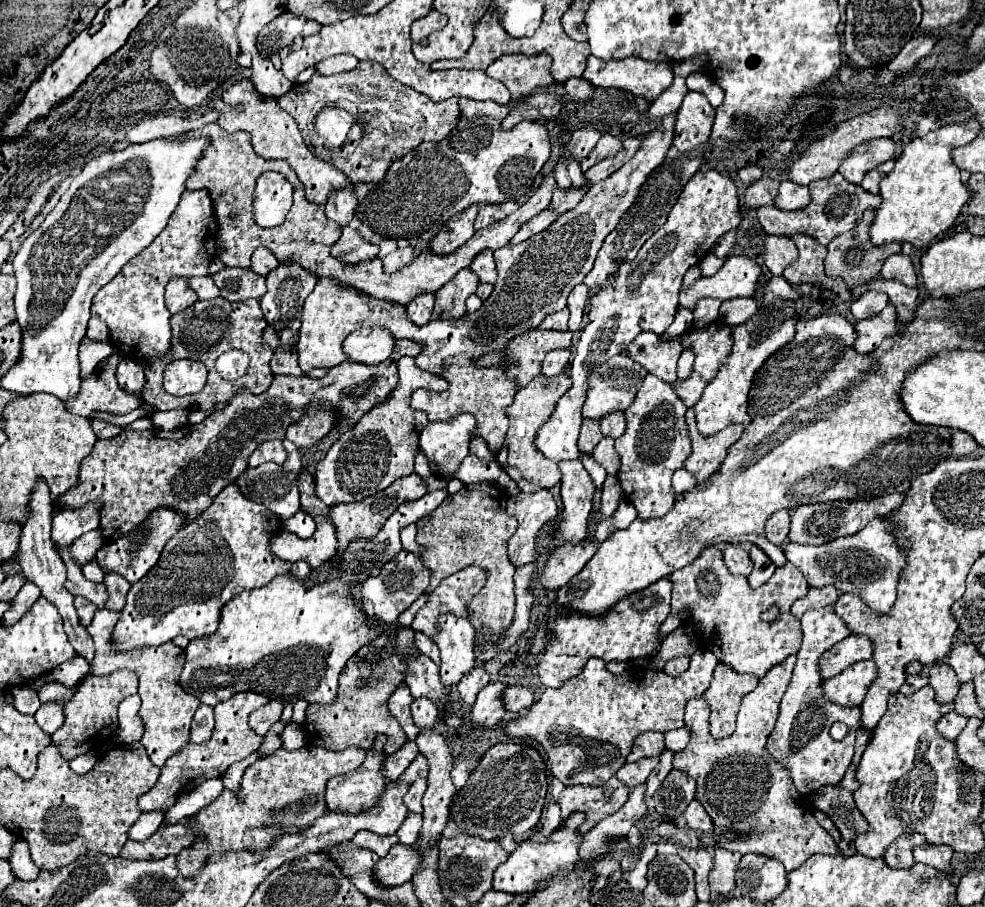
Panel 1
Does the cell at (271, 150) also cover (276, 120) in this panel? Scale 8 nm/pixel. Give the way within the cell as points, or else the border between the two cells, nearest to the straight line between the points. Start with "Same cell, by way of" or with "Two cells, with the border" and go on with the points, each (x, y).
Same cell, by way of (277, 134)

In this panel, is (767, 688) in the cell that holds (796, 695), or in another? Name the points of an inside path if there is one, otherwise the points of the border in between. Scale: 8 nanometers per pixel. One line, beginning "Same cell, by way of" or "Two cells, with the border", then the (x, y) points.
Two cells, with the border (796, 655), (796, 664), (791, 681), (787, 686), (785, 694), (783, 694), (774, 730), (769, 734), (766, 744)

